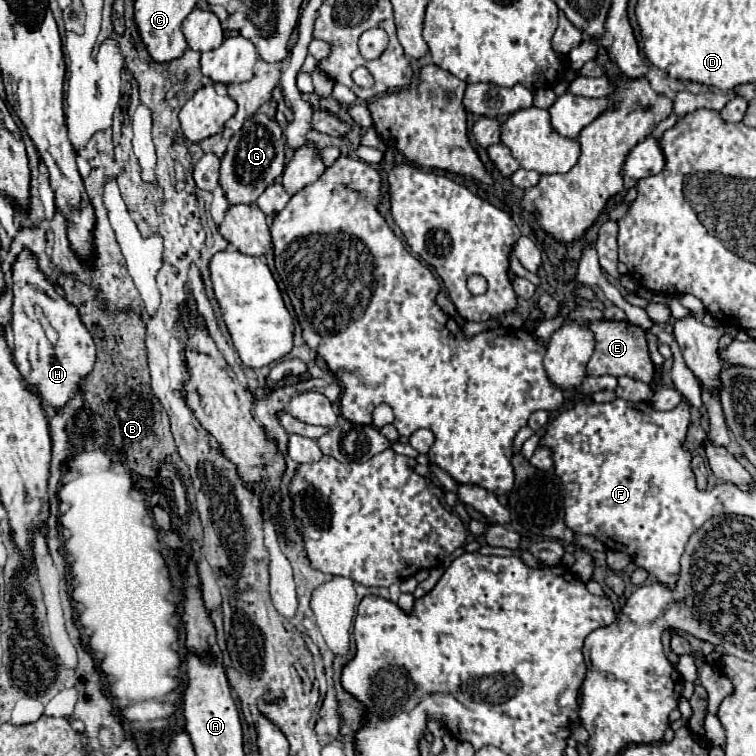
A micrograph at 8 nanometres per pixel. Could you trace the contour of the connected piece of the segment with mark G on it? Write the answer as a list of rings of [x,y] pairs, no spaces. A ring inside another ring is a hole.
[[[255,113],[231,137],[227,151],[221,159],[219,185],[223,187],[229,205],[241,205],[241,203],[255,205],[261,191],[265,191],[269,183],[275,183],[281,177],[283,167],[285,167],[285,139],[281,127],[267,115]]]

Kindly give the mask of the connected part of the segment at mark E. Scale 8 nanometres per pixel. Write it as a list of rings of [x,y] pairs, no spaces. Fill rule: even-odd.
[[[591,321],[587,327],[595,333],[595,353],[591,361],[587,363],[587,375],[613,375],[613,377],[633,377],[645,383],[653,381],[655,367],[649,359],[649,349],[647,349],[647,339],[645,331],[637,325],[631,325],[627,321]]]

